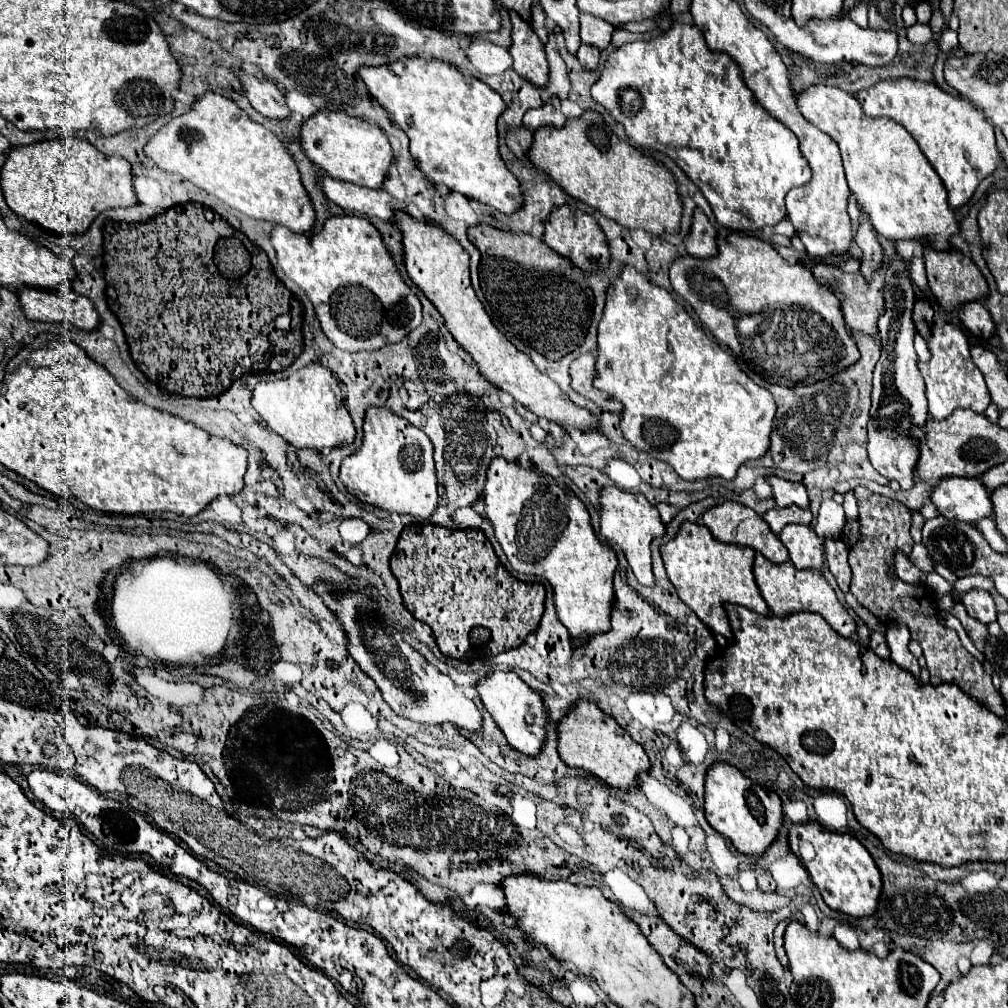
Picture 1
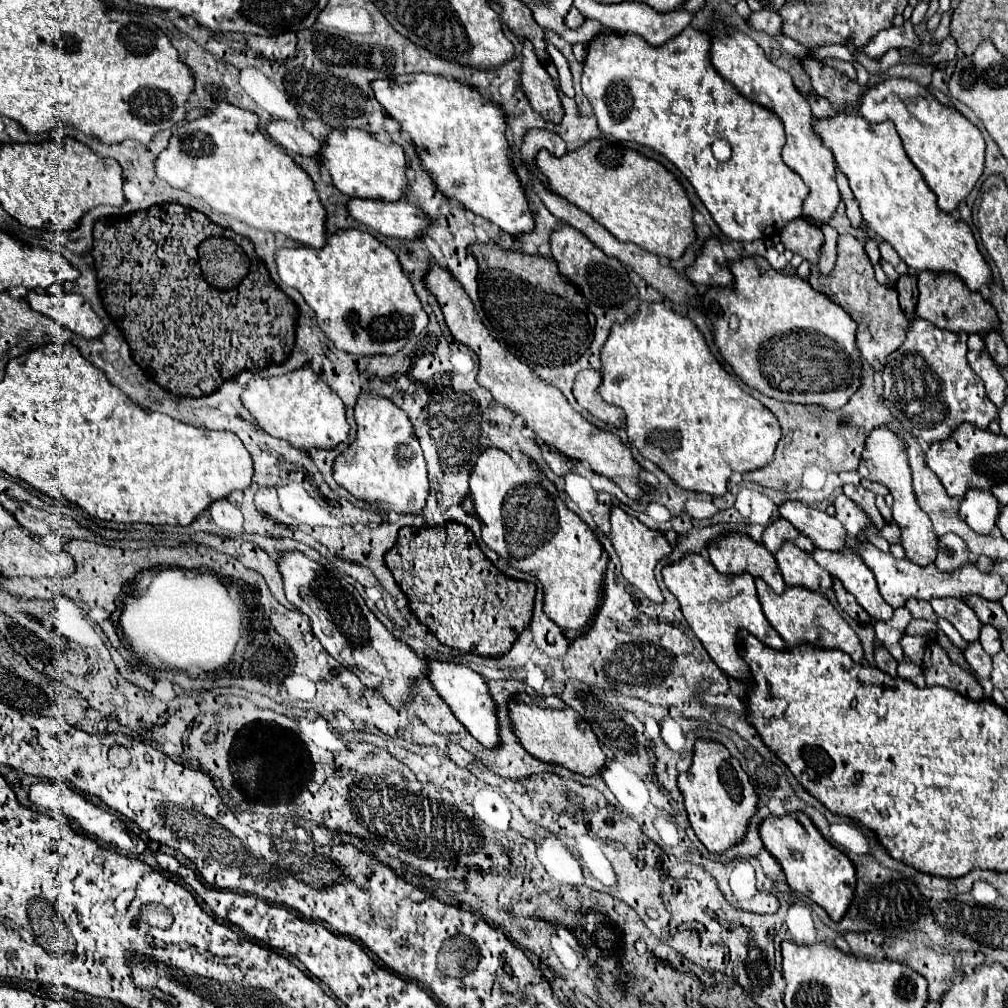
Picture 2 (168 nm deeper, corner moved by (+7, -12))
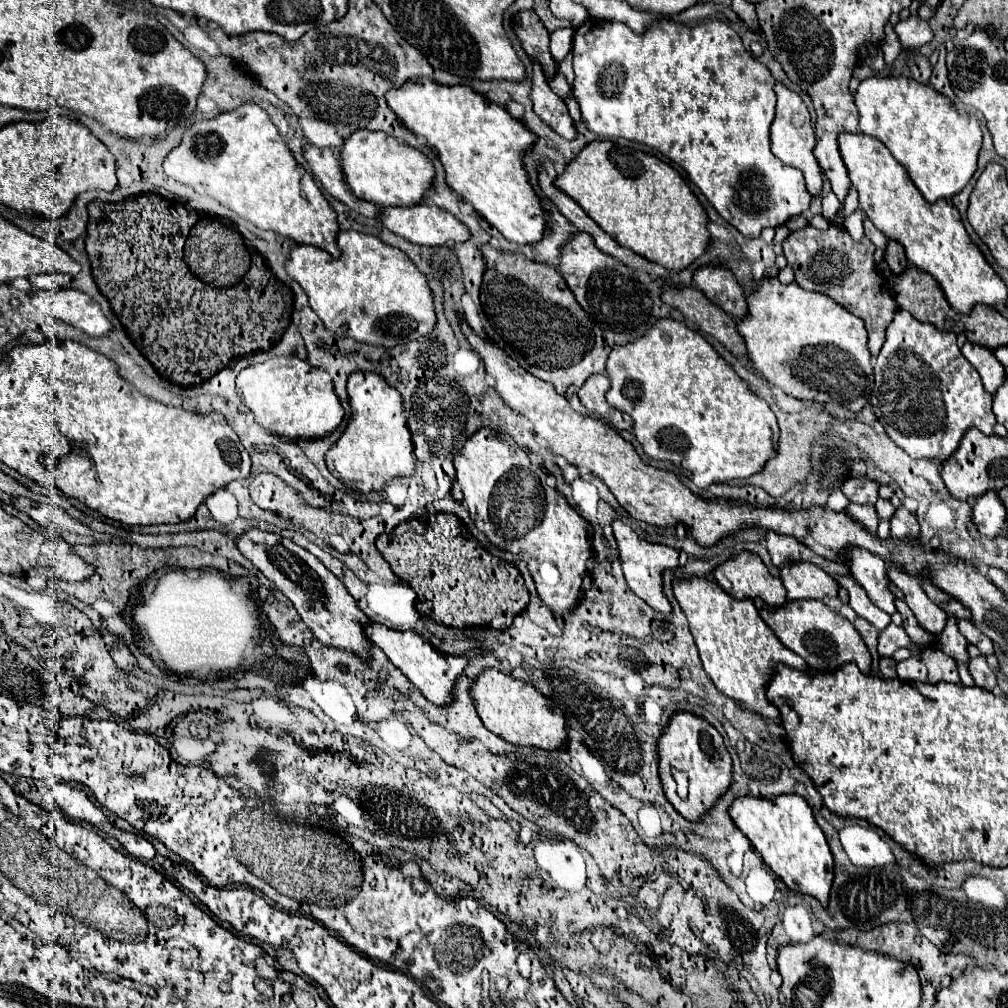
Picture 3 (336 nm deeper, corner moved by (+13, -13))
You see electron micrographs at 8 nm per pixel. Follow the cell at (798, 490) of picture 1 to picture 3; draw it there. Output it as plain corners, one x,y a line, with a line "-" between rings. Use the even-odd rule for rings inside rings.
845,548
845,566
853,578
865,588
875,606
887,614
895,614
895,594
891,592
891,580
887,578
887,564
877,554
863,548

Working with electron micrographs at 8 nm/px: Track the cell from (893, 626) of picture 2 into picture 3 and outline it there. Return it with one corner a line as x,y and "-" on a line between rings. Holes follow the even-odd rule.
889,624
879,634
879,646
877,646
877,650
879,650
881,656
893,656
895,650
905,648
909,644
911,644
911,640
907,638
905,630
901,626
897,626
897,624

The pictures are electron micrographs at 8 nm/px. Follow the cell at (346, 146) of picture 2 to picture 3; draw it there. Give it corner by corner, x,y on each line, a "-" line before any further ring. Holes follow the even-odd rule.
359,130
345,138
341,146
341,168
345,184
357,198
385,208
419,204
433,180
433,164
423,158
419,150
387,136
385,132

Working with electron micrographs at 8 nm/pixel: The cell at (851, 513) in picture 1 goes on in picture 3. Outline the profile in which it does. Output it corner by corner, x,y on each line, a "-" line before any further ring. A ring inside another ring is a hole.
849,504
845,508
845,514
855,520
857,524
861,524
869,534
877,534
877,512
875,508
867,508
867,506
857,506
857,504

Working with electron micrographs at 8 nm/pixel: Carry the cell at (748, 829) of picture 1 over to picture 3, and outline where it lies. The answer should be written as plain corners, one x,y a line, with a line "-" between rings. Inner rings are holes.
677,712
671,718
669,728
663,732
663,736
659,740
659,756
661,756
659,776
661,776
665,796
673,804
673,808
685,820
689,820
693,824
697,824
705,816
705,812
713,810
717,800
723,794
727,794
727,790
731,788
731,782
733,782
731,756
723,744
721,734
703,718
697,718
689,712
-
671,768
677,768
689,776
689,798
687,800
681,800
677,796
677,784
673,780

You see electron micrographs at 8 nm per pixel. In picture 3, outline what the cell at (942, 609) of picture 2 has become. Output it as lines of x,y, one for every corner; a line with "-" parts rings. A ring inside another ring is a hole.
949,616
945,630
939,634
939,648
941,648
943,652
947,652
951,658
957,660
957,664
959,664
959,674
961,674
961,682
963,682
965,686
975,686
971,674
967,672
967,660
969,660
969,656
967,656
967,640
965,640
965,636
959,632
959,628
957,628
957,618
955,618
955,616

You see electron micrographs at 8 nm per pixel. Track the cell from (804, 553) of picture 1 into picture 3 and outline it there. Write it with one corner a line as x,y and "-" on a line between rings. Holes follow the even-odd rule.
787,560
777,568
777,576
783,580
787,600
813,598
827,604
831,598
837,596
839,590
837,582
827,572
809,562

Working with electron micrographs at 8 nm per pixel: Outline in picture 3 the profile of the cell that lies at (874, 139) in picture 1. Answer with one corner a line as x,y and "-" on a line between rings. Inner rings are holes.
841,132
837,142
865,216
887,240
897,240
905,248
911,264
939,282
957,312
969,312
975,304
995,306
1007,298
1005,282
993,272
979,248
971,242
955,206
945,200
935,204
923,200
921,192
907,176
907,170
891,156
881,140
867,134

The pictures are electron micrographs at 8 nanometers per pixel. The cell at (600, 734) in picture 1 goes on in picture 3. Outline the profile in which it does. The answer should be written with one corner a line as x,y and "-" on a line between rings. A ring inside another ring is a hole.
483,670
471,690
477,712
483,724
503,740
515,746
535,746
543,750
563,750
567,736
567,722
561,708
531,684
525,684
499,670

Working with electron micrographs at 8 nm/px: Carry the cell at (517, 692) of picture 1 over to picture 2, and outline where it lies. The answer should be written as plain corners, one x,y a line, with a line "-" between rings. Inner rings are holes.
425,659
427,665
427,681
433,685
437,695
449,705
453,715
459,719
459,723
485,747
495,747
499,743
497,735
497,717
495,717
495,703
491,701
489,689
485,685
485,679
471,671
467,665
453,663
453,661
437,661
437,659

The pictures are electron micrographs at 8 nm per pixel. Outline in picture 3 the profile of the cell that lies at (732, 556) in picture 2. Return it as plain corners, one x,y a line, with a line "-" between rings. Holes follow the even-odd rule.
753,552
733,554
727,562
719,564
713,570
717,584
737,598
755,598
759,596
769,606
785,604
785,588
777,576
773,576
763,560

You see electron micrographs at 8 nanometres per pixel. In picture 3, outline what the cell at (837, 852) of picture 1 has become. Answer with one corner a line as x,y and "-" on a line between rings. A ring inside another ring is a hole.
783,794
771,800
739,798
733,802
729,812
737,828
751,840
767,866
787,884
789,890
815,896
821,906
827,906
835,878
833,854
809,804
801,796

